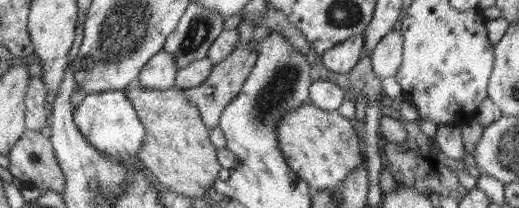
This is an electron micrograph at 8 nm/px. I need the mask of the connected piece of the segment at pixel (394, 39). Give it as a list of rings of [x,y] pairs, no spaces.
[[[393,29],[372,49],[370,60],[379,81],[396,75],[402,62],[403,44],[401,32]]]

